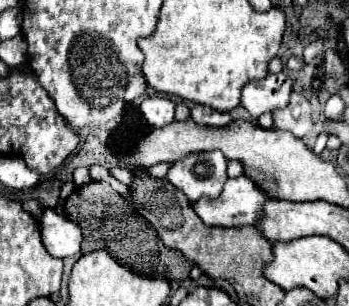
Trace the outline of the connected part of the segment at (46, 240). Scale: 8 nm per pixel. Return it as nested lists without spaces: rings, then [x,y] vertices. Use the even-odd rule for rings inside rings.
[[[46,209],[46,215],[42,215],[40,221],[42,229],[42,243],[46,251],[58,259],[78,255],[80,253],[80,243],[82,243],[82,233],[76,223],[70,219],[54,213],[52,209]]]

